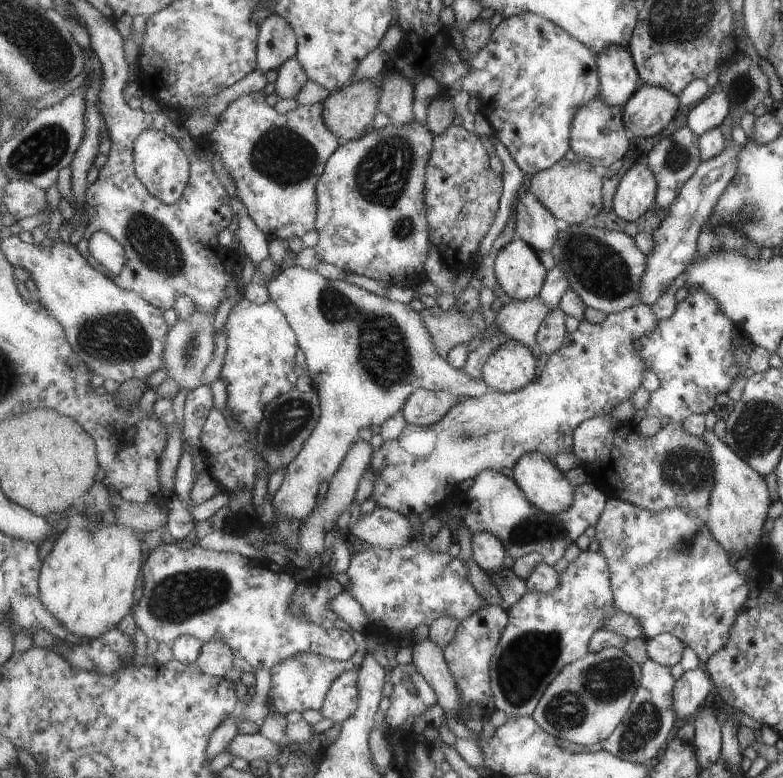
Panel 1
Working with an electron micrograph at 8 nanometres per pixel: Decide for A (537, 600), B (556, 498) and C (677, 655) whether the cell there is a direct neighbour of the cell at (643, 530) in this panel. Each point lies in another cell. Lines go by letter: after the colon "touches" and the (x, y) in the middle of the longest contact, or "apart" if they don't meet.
A: touches (611, 578)
B: apart
C: touches (670, 633)

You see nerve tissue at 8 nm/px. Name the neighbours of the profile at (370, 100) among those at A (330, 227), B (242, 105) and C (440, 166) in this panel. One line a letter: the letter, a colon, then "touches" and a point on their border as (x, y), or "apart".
A: touches (358, 138)
B: touches (328, 126)
C: apart

